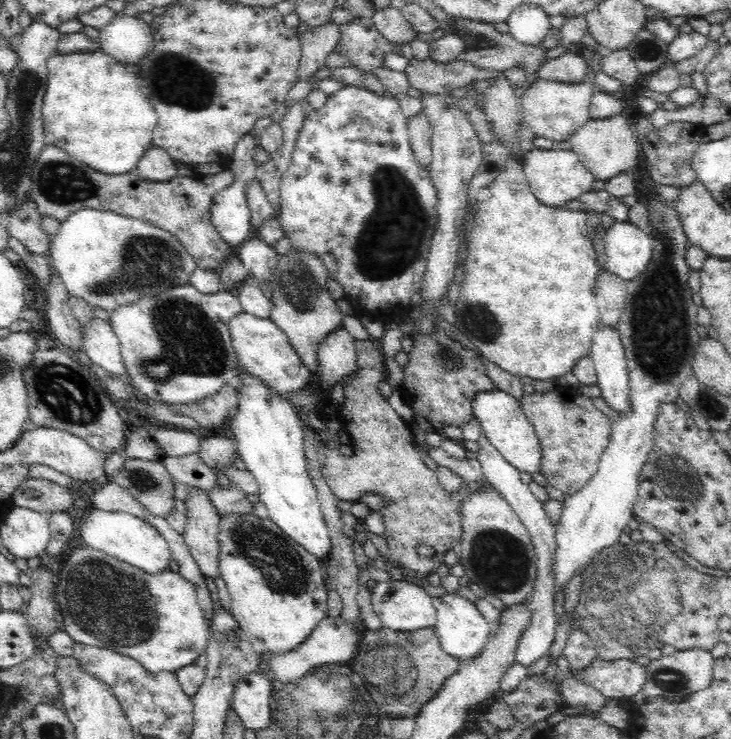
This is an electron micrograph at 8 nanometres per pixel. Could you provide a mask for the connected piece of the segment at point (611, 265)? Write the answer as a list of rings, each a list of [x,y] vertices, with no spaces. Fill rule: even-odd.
[[[628,220],[617,222],[605,231],[604,268],[626,284],[647,270],[653,261],[651,238]]]

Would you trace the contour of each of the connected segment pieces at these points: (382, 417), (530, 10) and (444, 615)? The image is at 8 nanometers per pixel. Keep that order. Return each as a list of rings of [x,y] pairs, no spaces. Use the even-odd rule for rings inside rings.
[[[355,340],[355,352],[357,357],[357,370],[342,386],[344,400],[337,405],[338,422],[340,428],[350,437],[349,446],[354,451],[354,456],[347,458],[340,453],[336,447],[330,444],[329,452],[318,450],[318,462],[321,466],[321,474],[326,478],[332,492],[339,500],[359,500],[362,494],[376,494],[382,498],[386,506],[380,506],[376,510],[370,509],[370,513],[378,515],[384,524],[386,542],[389,548],[389,558],[392,563],[414,570],[420,578],[427,577],[434,572],[444,562],[446,553],[457,550],[461,534],[461,507],[460,504],[476,493],[487,493],[491,491],[491,485],[483,480],[474,480],[471,484],[463,485],[463,494],[450,495],[438,481],[436,473],[426,467],[421,460],[415,436],[412,434],[411,424],[400,417],[394,408],[388,403],[388,399],[380,393],[380,382],[387,380],[388,371],[386,370],[384,356],[381,348],[375,340]],[[421,543],[433,546],[437,551],[435,557],[430,560],[419,558],[415,547]]]
[[[520,5],[509,14],[506,23],[509,33],[522,44],[542,42],[551,25],[548,15],[538,5]]]
[[[449,593],[445,596],[432,596],[432,602],[437,612],[437,623],[432,629],[444,653],[456,661],[476,658],[484,648],[493,626],[484,619],[475,603]]]

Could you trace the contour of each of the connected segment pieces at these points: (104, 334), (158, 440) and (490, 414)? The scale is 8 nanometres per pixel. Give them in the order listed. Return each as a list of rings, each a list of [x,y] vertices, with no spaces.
[[[98,318],[86,332],[82,332],[85,353],[92,363],[115,377],[127,375],[120,340],[110,322]]]
[[[162,424],[160,430],[156,430],[152,434],[152,440],[157,445],[157,448],[167,457],[182,458],[184,456],[190,456],[190,454],[199,454],[201,448],[201,440],[194,433],[178,432],[178,428],[172,427],[172,430],[162,430]]]
[[[495,389],[476,394],[472,401],[475,418],[483,428],[490,443],[500,451],[506,461],[518,470],[534,474],[539,472],[542,460],[542,445],[535,428],[520,408],[519,401],[508,393]]]

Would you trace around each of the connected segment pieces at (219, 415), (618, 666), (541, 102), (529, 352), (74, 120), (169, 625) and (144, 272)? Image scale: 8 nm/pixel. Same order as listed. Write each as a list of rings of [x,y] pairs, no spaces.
[[[225,386],[198,405],[172,408],[176,413],[190,416],[202,428],[213,429],[234,416],[239,407],[239,392],[232,386]]]
[[[593,660],[590,667],[574,671],[583,682],[596,687],[606,699],[632,698],[636,696],[647,681],[647,670],[636,661]]]
[[[538,79],[520,98],[520,118],[536,137],[548,138],[554,143],[564,142],[589,121],[590,98],[594,91],[587,83],[561,83]]]
[[[552,148],[550,150],[534,149],[524,152],[520,157],[509,155],[506,164],[502,166],[500,174],[494,180],[480,190],[476,203],[476,218],[474,218],[474,228],[469,233],[468,258],[466,258],[466,278],[462,284],[462,292],[455,307],[457,317],[457,327],[460,332],[480,348],[482,356],[488,359],[505,372],[516,377],[530,377],[534,380],[551,380],[562,378],[565,374],[573,373],[574,366],[582,357],[589,357],[594,344],[594,334],[600,332],[600,312],[596,308],[596,296],[594,296],[594,286],[603,267],[596,260],[596,250],[590,239],[590,227],[586,222],[586,212],[581,210],[570,210],[564,208],[566,202],[579,199],[584,193],[592,190],[595,175],[580,162],[578,155],[572,150]]]
[[[104,51],[93,53],[56,52],[48,56],[45,92],[42,108],[43,130],[54,134],[54,145],[69,152],[76,160],[104,174],[126,174],[134,171],[145,151],[153,146],[153,132],[157,127],[157,114],[142,83]]]
[[[84,545],[84,548],[75,548],[72,556],[62,566],[60,582],[56,582],[55,599],[63,616],[65,631],[75,642],[109,648],[133,658],[153,675],[175,673],[185,666],[196,665],[209,642],[204,615],[192,584],[179,572],[172,573],[169,568],[158,576],[151,577],[136,567],[122,564],[115,558]]]
[[[82,208],[73,212],[56,234],[49,236],[48,259],[68,296],[82,300],[92,308],[114,314],[124,306],[135,305],[141,298],[155,296],[189,284],[196,269],[192,256],[168,233],[144,221],[120,216],[111,210]]]

